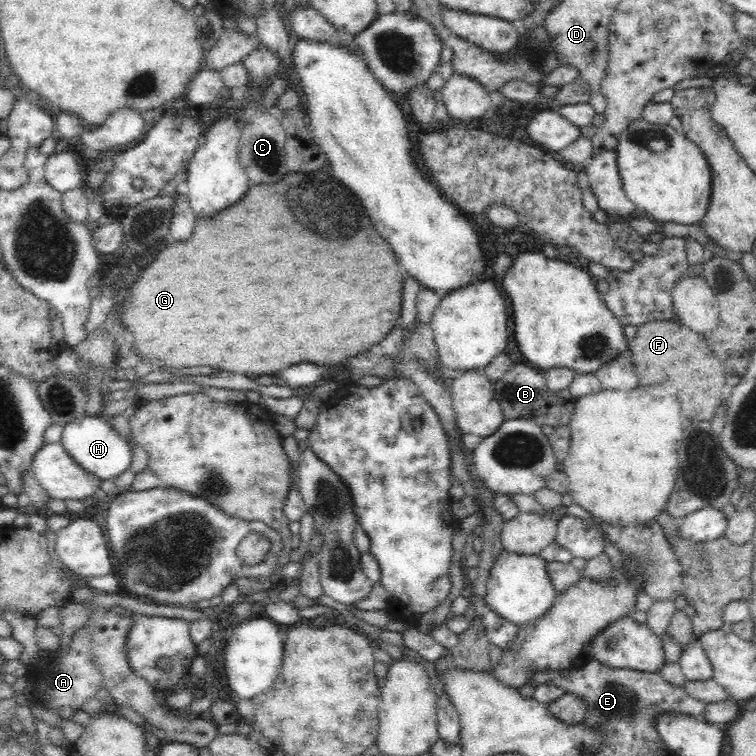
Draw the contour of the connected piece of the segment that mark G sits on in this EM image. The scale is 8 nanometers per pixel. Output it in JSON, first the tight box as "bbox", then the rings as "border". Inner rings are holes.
{"bbox":[117,170,402,374],"border":[[[314,170],[310,172],[290,171],[274,184],[254,184],[248,187],[246,194],[232,206],[224,208],[212,218],[196,218],[194,232],[188,240],[172,242],[172,246],[164,248],[156,254],[154,262],[142,270],[134,286],[126,296],[124,308],[118,312],[117,321],[126,330],[129,349],[140,357],[142,362],[168,366],[168,368],[190,368],[190,366],[210,366],[228,372],[240,374],[272,374],[290,364],[298,362],[314,362],[314,364],[338,364],[348,356],[366,351],[377,344],[390,332],[400,317],[402,302],[402,268],[388,241],[380,238],[374,230],[366,208],[360,204],[356,193],[336,180],[330,172]]]}

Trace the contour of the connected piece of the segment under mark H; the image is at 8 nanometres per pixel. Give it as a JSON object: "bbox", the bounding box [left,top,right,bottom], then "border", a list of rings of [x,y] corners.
{"bbox":[60,414,132,480],"border":[[[87,414],[84,418],[74,419],[65,424],[60,443],[74,462],[100,480],[114,480],[131,466],[132,454],[128,441],[98,416]]]}

